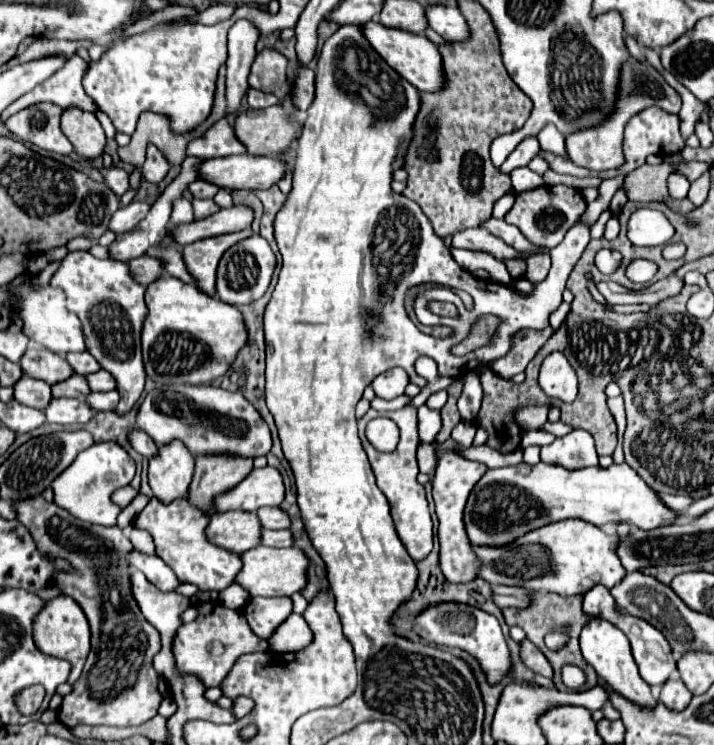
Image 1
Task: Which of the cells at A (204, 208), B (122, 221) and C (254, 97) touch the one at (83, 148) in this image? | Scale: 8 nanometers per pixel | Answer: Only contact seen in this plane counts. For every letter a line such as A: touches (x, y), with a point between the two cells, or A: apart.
A: apart
B: apart
C: apart

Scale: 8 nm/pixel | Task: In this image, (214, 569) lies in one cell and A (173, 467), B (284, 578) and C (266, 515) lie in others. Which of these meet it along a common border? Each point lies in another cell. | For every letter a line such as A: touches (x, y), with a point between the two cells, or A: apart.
A: touches (170, 502)
B: touches (241, 569)
C: apart

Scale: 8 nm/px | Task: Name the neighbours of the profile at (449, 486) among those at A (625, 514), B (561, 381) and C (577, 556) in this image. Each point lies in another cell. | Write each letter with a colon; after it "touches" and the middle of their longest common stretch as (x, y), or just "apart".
A: touches (466, 504)
B: apart
C: touches (479, 560)

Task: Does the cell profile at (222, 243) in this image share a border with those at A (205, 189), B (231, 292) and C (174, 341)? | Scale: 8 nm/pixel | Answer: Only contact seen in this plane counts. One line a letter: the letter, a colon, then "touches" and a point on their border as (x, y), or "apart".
A: apart
B: touches (222, 256)
C: touches (204, 291)

